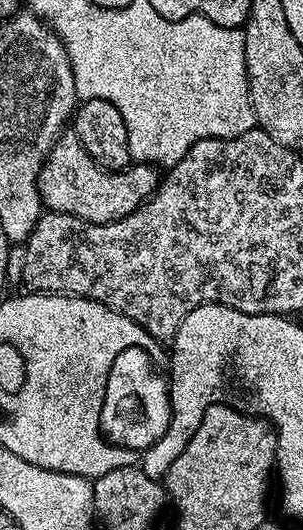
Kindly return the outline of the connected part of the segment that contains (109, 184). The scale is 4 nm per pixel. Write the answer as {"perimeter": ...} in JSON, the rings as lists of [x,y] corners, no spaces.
{"perimeter":[[[64,131],[56,140],[53,150],[47,155],[47,161],[39,175],[39,197],[43,200],[44,209],[61,214],[73,214],[85,222],[94,224],[108,224],[124,220],[129,214],[133,214],[153,195],[159,186],[160,173],[154,167],[147,166],[143,172],[131,172],[132,170],[112,170],[102,168],[96,160],[90,156],[81,146],[78,136],[74,131]]]}

